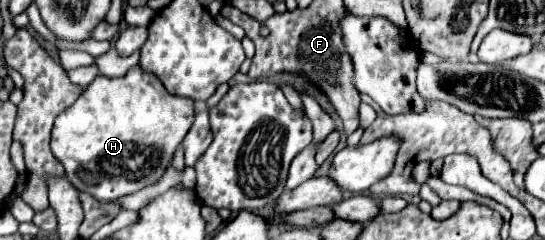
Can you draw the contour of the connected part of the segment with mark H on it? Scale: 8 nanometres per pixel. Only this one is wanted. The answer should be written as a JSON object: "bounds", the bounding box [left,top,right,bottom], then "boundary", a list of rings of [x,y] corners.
{"bounds":[52,66,194,202],"boundary":[[[134,66],[122,78],[96,76],[82,90],[80,98],[72,104],[72,108],[64,110],[56,118],[52,130],[52,154],[62,162],[66,178],[76,190],[86,192],[100,202],[112,202],[120,196],[138,192],[140,188],[158,182],[168,164],[172,162],[172,154],[184,140],[192,122],[194,122],[192,100],[168,96],[160,80],[154,80],[154,76],[148,76],[148,72]]]}

